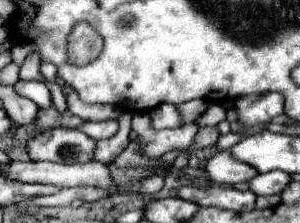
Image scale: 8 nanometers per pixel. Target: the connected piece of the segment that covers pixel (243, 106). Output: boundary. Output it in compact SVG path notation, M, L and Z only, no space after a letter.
M265 93L257 97L241 97L235 101L237 121L243 131L253 131L259 125L269 125L271 119L283 115L283 97L281 93Z

